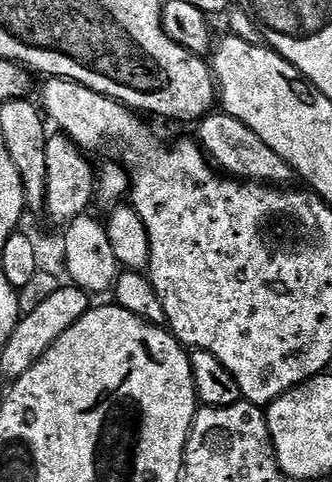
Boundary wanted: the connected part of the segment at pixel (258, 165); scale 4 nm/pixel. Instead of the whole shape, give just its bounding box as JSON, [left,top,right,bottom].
[198,112,294,184]

